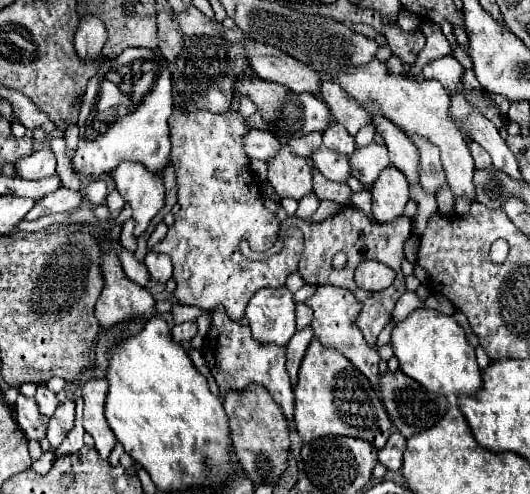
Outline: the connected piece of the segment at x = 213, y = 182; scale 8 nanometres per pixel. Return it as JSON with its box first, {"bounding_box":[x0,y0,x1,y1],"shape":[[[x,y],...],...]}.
{"bounding_box":[153,109,303,321],"shape":[[[175,109],[173,115],[171,115],[171,119],[169,119],[169,129],[171,129],[171,145],[173,145],[173,149],[171,149],[171,161],[173,161],[173,167],[175,167],[175,171],[177,171],[177,187],[179,187],[177,203],[181,205],[181,209],[179,209],[179,213],[175,213],[175,223],[169,227],[167,237],[165,237],[163,241],[159,241],[159,243],[153,247],[153,251],[155,251],[155,253],[165,253],[165,255],[171,257],[171,261],[173,261],[173,279],[175,279],[175,283],[177,283],[173,295],[175,295],[175,299],[177,299],[179,303],[183,303],[183,305],[197,305],[197,307],[201,307],[201,309],[205,309],[205,311],[213,311],[213,309],[221,303],[221,305],[225,307],[229,319],[241,321],[241,319],[245,317],[243,313],[245,313],[247,301],[253,297],[253,293],[255,293],[257,289],[261,289],[261,287],[281,287],[281,285],[285,285],[287,275],[293,273],[293,271],[297,271],[297,263],[299,263],[299,257],[301,257],[301,251],[303,251],[302,233],[299,228],[291,226],[284,237],[283,251],[277,253],[277,255],[273,255],[273,257],[269,257],[269,259],[265,259],[265,261],[249,261],[249,259],[245,259],[245,257],[239,253],[239,241],[241,241],[243,237],[247,237],[247,241],[249,241],[251,247],[273,247],[275,241],[277,241],[277,237],[279,237],[279,225],[281,225],[279,219],[263,205],[263,199],[261,199],[261,193],[259,193],[259,185],[257,185],[257,181],[253,179],[253,175],[251,175],[251,171],[249,171],[249,157],[247,157],[245,151],[243,151],[243,133],[247,133],[249,127],[245,125],[245,117],[243,117],[241,113],[215,115],[215,113],[209,113],[209,111],[185,113],[185,111]]]}

